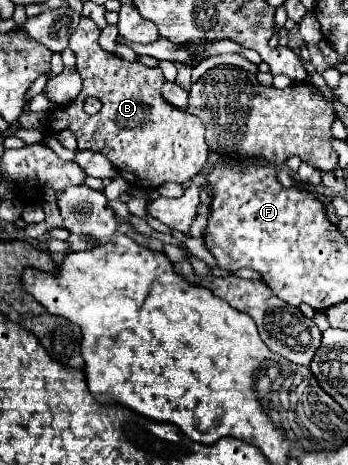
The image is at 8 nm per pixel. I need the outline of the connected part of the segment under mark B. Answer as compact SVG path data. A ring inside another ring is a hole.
M81 18L77 30L73 32L73 36L69 38L69 48L75 52L77 56L77 70L81 74L83 80L83 90L77 96L77 100L69 106L59 106L53 112L47 114L47 122L45 122L45 130L49 132L61 132L61 130L69 130L75 134L77 138L77 148L81 150L91 150L91 152L101 152L103 156L107 156L115 168L119 170L119 174L133 186L139 190L153 190L159 188L165 182L177 182L183 184L187 180L191 180L193 176L197 176L205 162L207 162L207 142L205 142L205 126L203 122L193 116L187 114L185 110L173 108L169 106L163 96L161 96L161 86L165 82L161 68L147 68L141 62L125 62L119 56L105 52L99 44L99 28L89 22L89 18ZM95 96L101 100L103 108L99 114L89 116L83 110L83 100Z

